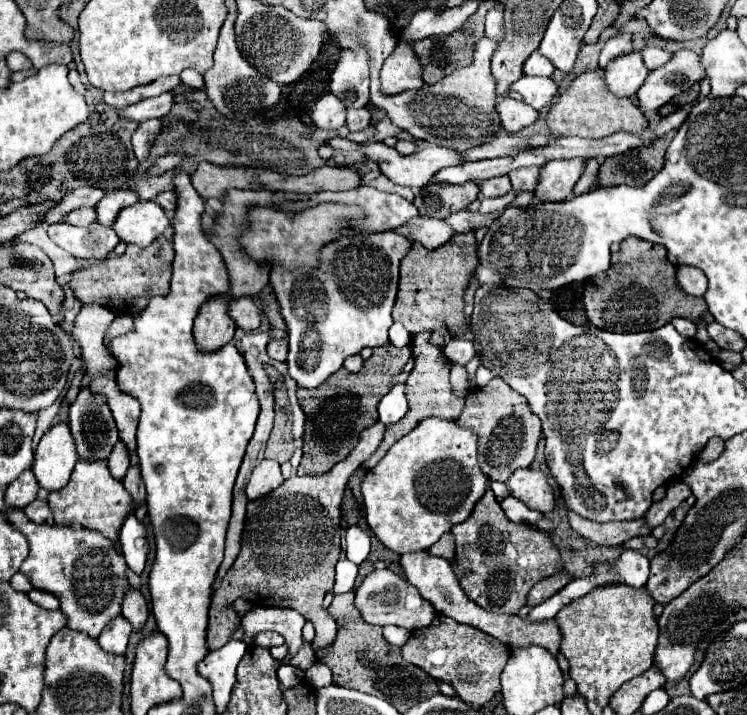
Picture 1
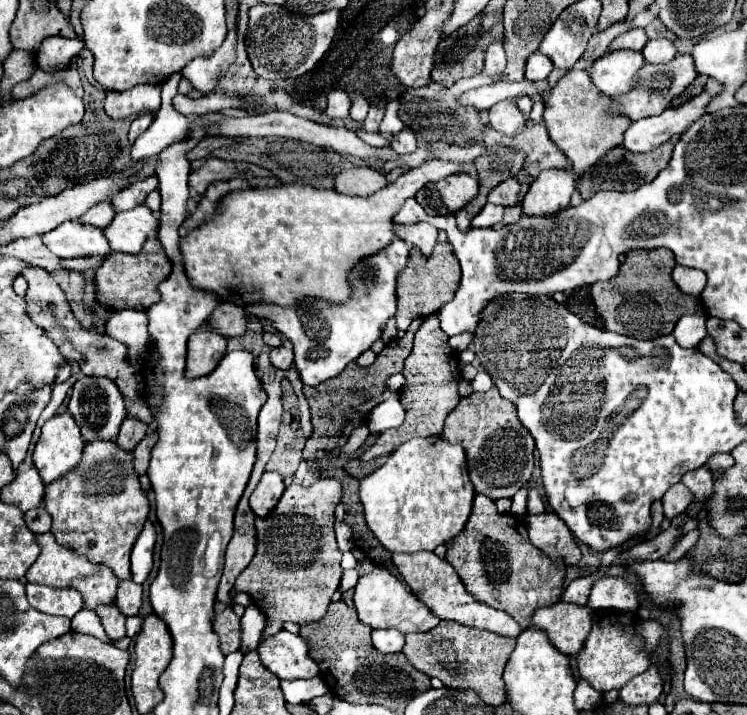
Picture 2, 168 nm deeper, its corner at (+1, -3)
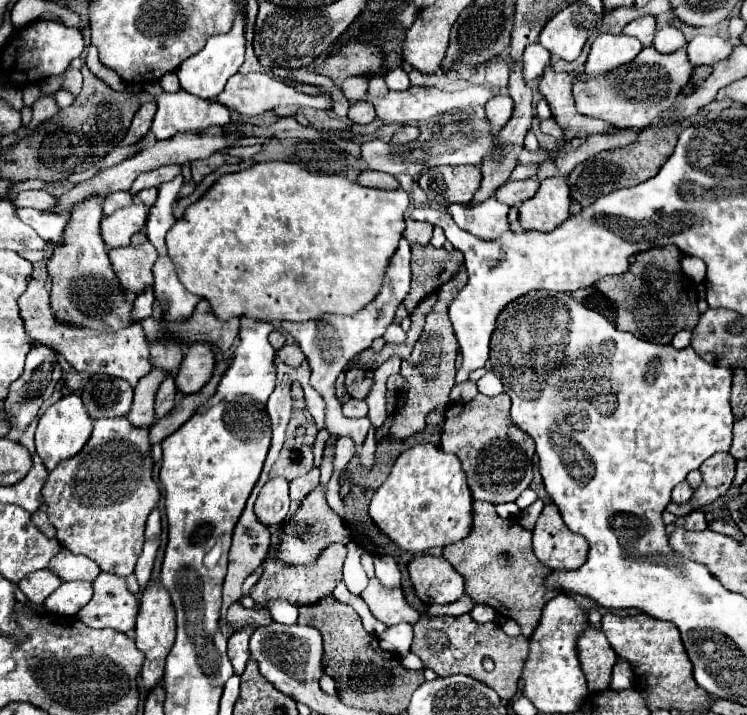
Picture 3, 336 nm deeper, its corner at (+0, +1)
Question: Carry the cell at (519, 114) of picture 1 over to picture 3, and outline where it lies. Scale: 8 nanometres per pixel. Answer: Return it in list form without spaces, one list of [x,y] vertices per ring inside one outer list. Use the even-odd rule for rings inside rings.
[[[501,93],[501,95],[491,97],[487,101],[485,109],[487,109],[487,119],[491,121],[491,125],[503,127],[513,115],[513,101],[511,101],[511,97],[507,93]]]

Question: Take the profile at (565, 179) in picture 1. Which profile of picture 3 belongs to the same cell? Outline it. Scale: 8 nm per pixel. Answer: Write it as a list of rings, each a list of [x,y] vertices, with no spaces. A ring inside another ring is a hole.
[[[565,177],[541,181],[539,191],[519,207],[519,221],[525,231],[553,231],[569,217],[569,185]]]

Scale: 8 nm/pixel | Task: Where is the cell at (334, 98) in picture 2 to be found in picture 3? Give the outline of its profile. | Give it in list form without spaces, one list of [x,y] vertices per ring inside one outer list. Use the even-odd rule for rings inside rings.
[[[357,75],[357,77],[349,77],[341,83],[341,91],[347,99],[363,99],[365,93],[367,93],[367,87],[369,87],[369,79],[363,77],[363,75]]]

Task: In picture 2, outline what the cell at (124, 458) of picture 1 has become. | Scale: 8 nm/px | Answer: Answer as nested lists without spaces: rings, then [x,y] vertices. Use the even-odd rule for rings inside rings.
[[[126,417],[122,427],[120,427],[120,433],[118,433],[118,439],[116,439],[116,445],[124,451],[134,451],[134,447],[142,441],[146,433],[146,425],[142,421],[136,421],[136,419],[130,419]]]

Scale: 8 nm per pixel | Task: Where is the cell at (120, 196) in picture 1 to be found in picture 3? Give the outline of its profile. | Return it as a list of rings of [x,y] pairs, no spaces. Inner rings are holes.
[[[161,165],[149,173],[143,173],[141,177],[135,179],[135,183],[131,185],[131,193],[137,195],[143,187],[159,187],[165,181],[171,181],[173,177],[177,177],[181,173],[181,165]]]

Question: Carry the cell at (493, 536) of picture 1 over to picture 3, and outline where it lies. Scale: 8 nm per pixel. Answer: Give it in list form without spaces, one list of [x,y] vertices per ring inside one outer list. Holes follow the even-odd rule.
[[[485,501],[473,503],[473,529],[467,539],[443,547],[443,557],[465,579],[465,593],[475,601],[489,605],[503,613],[503,617],[515,619],[521,625],[525,637],[533,635],[541,621],[543,607],[559,595],[559,591],[547,591],[543,587],[545,575],[551,573],[531,549],[531,531],[523,529],[517,519],[501,519],[495,507]]]

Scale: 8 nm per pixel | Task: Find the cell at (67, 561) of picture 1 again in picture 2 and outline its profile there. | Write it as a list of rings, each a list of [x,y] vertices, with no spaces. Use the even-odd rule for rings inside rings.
[[[52,533],[36,535],[36,543],[40,545],[40,555],[38,555],[36,563],[28,569],[28,575],[26,575],[28,583],[40,583],[40,585],[50,585],[50,587],[72,587],[72,589],[80,591],[80,595],[84,599],[82,609],[88,609],[88,611],[96,611],[98,605],[114,603],[120,579],[116,579],[116,575],[112,573],[110,567],[92,563],[86,555],[80,555],[78,551],[72,551],[72,549],[56,543]]]

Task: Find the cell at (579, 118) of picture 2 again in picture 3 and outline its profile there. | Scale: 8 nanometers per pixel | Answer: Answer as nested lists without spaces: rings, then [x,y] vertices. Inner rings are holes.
[[[551,63],[545,67],[541,79],[539,79],[539,91],[549,101],[549,107],[553,111],[555,121],[563,127],[565,139],[573,137],[587,137],[593,133],[609,133],[613,127],[601,119],[579,115],[573,103],[571,83],[575,77],[571,73],[555,73]]]

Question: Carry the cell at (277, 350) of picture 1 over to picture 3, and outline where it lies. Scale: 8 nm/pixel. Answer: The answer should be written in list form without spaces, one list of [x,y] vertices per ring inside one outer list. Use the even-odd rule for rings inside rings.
[[[297,343],[281,347],[281,349],[277,351],[277,357],[279,357],[283,363],[291,365],[291,367],[299,367],[299,365],[305,361],[305,355],[303,355],[303,351],[301,351],[301,347],[299,347]]]

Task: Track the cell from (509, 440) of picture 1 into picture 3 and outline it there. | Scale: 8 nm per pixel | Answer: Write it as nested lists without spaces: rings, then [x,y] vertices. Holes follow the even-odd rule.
[[[477,393],[477,397],[463,405],[463,411],[455,419],[445,421],[445,431],[441,437],[441,449],[459,457],[473,499],[487,503],[509,503],[529,487],[533,479],[533,453],[535,443],[513,425],[509,417],[509,395],[501,393],[497,397],[487,397]]]

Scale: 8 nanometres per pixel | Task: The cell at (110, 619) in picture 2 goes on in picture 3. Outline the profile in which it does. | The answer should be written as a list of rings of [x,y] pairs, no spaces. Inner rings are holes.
[[[101,571],[101,575],[93,581],[93,589],[93,599],[77,613],[87,627],[111,627],[123,633],[135,627],[139,603],[137,597],[127,589],[125,579]]]

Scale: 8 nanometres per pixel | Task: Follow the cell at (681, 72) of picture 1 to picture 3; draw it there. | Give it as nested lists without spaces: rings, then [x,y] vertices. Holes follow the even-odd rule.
[[[643,47],[633,63],[625,63],[609,71],[609,75],[589,77],[579,73],[573,83],[575,105],[581,115],[603,119],[617,129],[645,129],[673,107],[675,97],[689,81],[691,71],[693,65],[689,63],[685,49],[665,55],[653,47]]]

